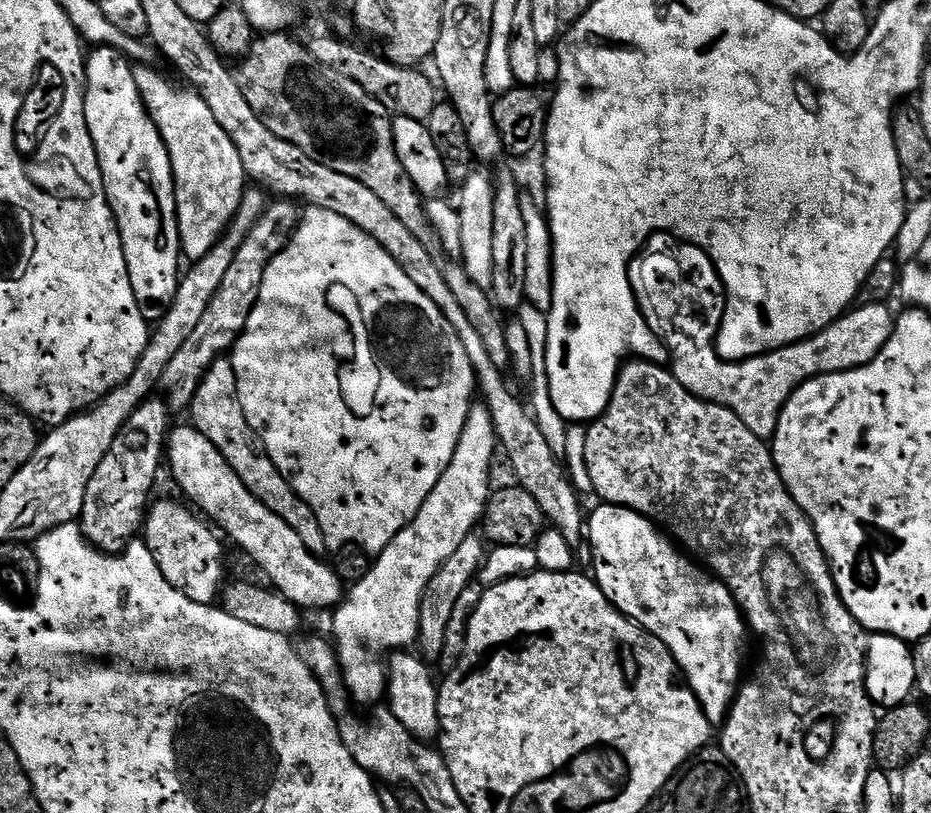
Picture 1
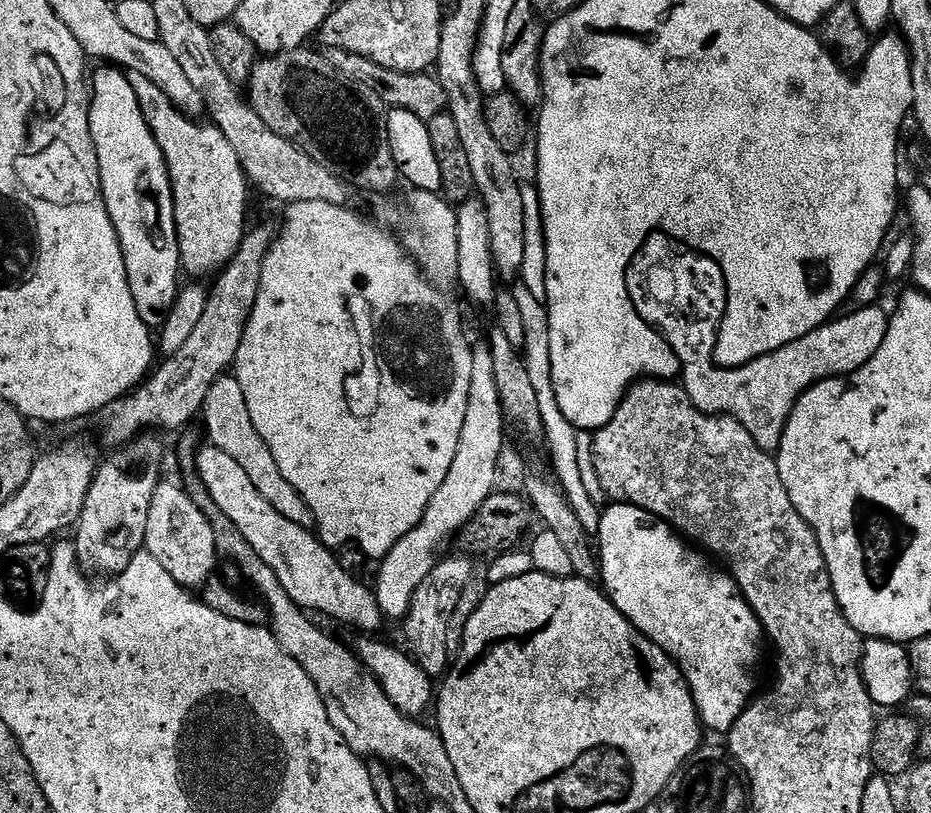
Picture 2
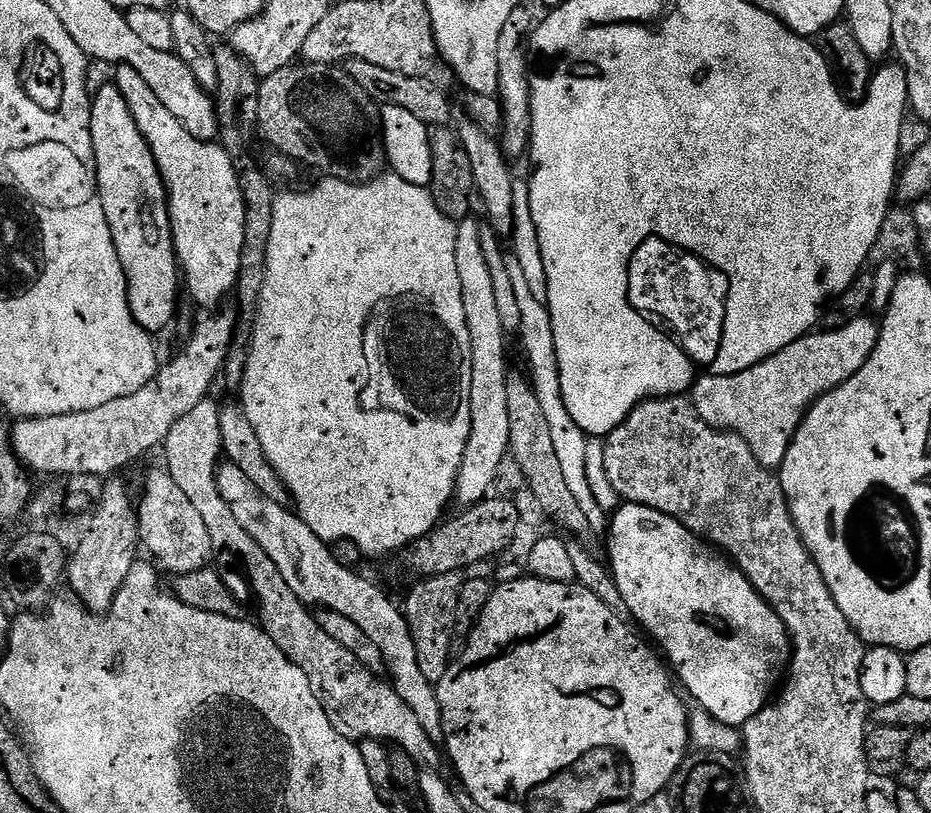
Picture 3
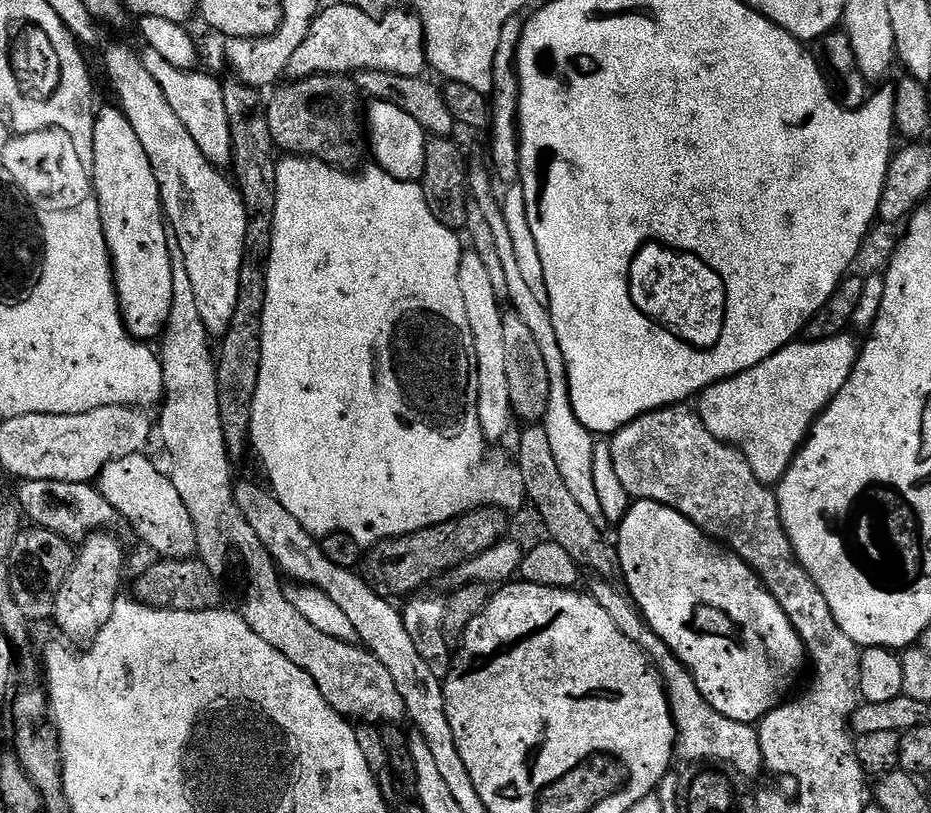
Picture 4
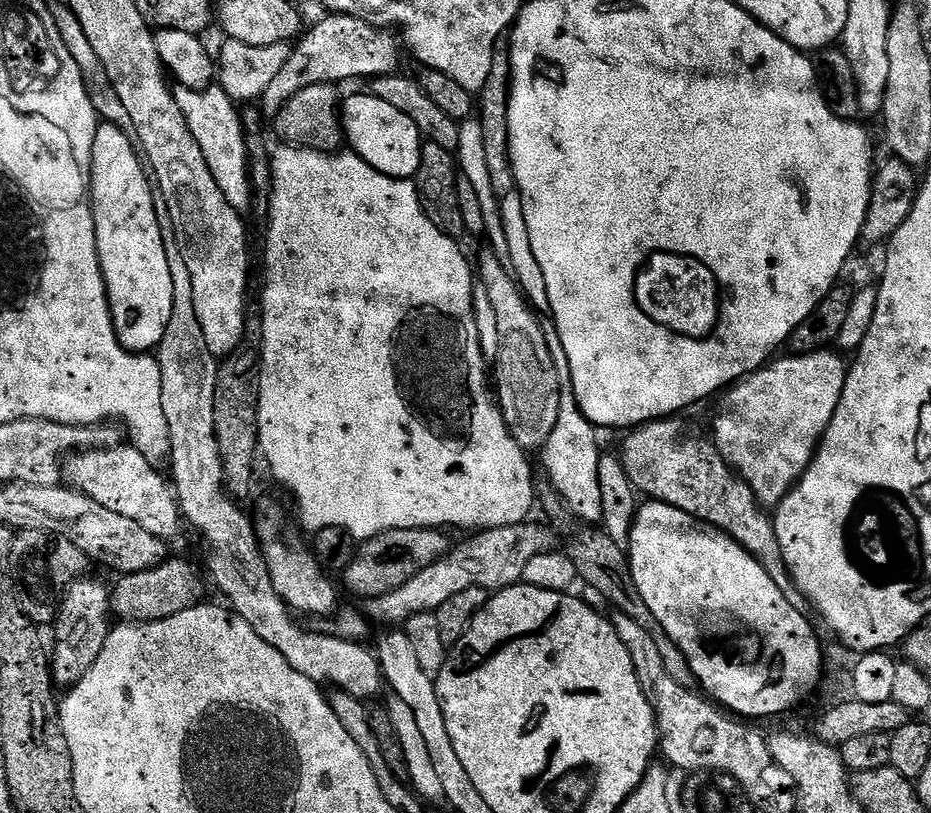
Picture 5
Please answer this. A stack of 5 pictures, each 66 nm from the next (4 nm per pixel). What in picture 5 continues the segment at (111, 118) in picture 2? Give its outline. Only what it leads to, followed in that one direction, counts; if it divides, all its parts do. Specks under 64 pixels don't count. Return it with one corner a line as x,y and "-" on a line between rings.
101,123
96,130
90,199
100,269
104,275
108,305
112,311
118,342
128,352
151,353
159,349
162,334
166,334
166,325
170,323
170,310
174,310
174,281
170,279
170,262
166,262
166,246
162,242
162,230
158,226
158,214
154,210
153,181
146,171
145,161
133,137
113,124

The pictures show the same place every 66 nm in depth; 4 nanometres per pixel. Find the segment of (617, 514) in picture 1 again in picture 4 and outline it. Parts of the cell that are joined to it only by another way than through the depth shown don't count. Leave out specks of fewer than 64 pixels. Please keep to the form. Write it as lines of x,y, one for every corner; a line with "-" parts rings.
653,500
632,502
624,520
618,525
618,531
620,533
614,536
614,543
618,550
620,575
627,595
639,608
645,622
654,630
654,634
658,634
658,638
662,638
662,642
666,642
666,646
670,646
674,655
684,663
684,668
694,678
696,688
702,694
702,698
706,698
706,702
710,702
710,706
714,710
718,710
718,714
726,714
726,718
734,718
734,722
751,725
755,725
767,712
774,710
779,704
783,704
789,693
793,691
791,688
795,686
800,671
803,668
805,671
804,643
798,630
794,630
790,618
786,618
786,610
782,610
782,606
778,606
775,598
764,589
764,583
756,576
755,570
741,556
733,556
727,548
721,546
711,536
707,536
701,528
694,526
694,522
690,522
685,516
678,514
678,510
674,510
670,506
662,506

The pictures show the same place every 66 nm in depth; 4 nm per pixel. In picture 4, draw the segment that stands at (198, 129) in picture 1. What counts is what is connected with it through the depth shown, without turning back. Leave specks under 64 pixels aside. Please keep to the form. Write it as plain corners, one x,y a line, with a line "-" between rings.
112,48
104,56
104,68
108,71
108,80
112,83
112,88
116,91
118,107
120,111
126,114
126,118
130,122
130,126
134,126
134,134
138,134
138,142
142,142
142,150
146,150
146,154
150,158
150,166
154,170
154,178
158,178
158,190
160,191
160,201
164,207
166,223
170,229
171,235
178,238
178,246
182,246
182,259
186,261
186,271
190,273
190,283
194,286
194,302
198,302
198,310
202,317
202,322
206,322
206,330
209,337
222,338
230,330
230,326
234,322
234,309
238,307
238,278
242,274
242,258
244,257
244,247
246,246
246,206
240,197
240,189
236,187
231,179
224,177
225,173
221,169
216,168
206,158
206,154
202,154
202,150
198,150
194,138
190,138
190,130
186,130
186,126
182,126
182,121
178,119
178,114
174,114
174,110
170,110
170,102
166,102
166,98
162,98
162,90
158,87
158,82
154,82
154,78
150,78
150,70
146,70
141,53
131,52
128,48

